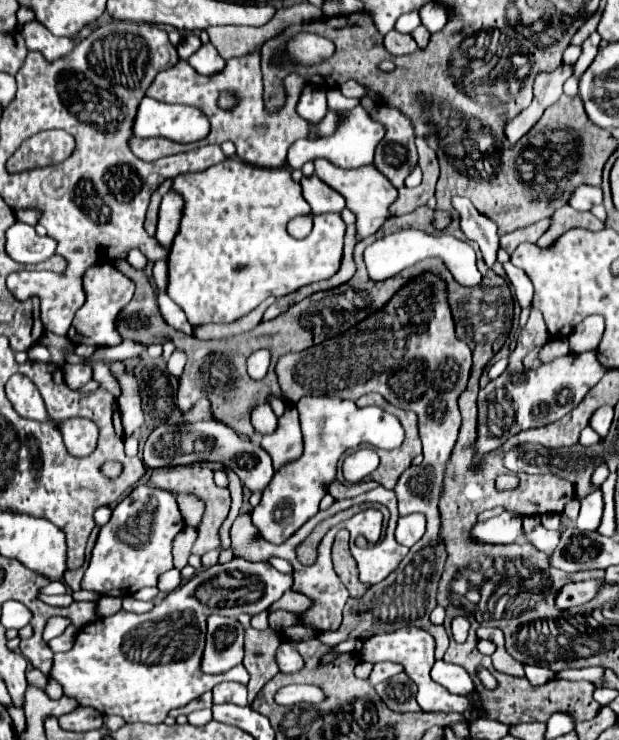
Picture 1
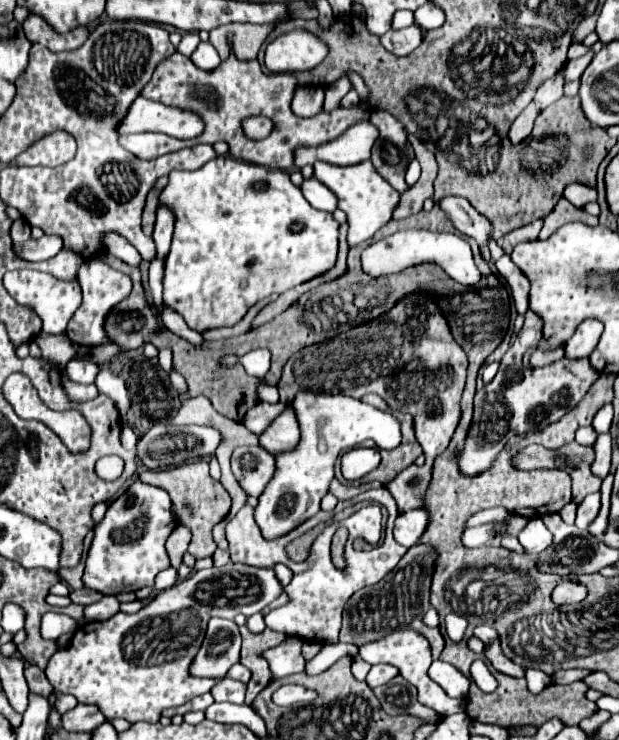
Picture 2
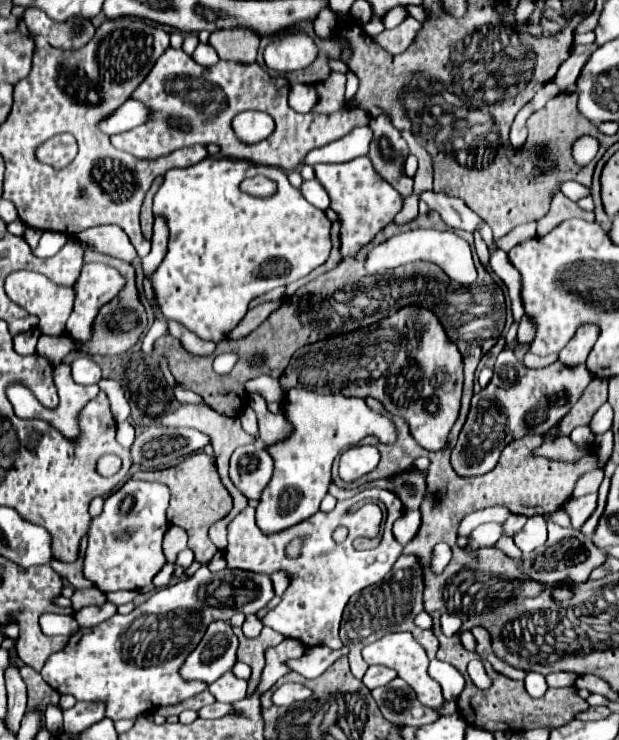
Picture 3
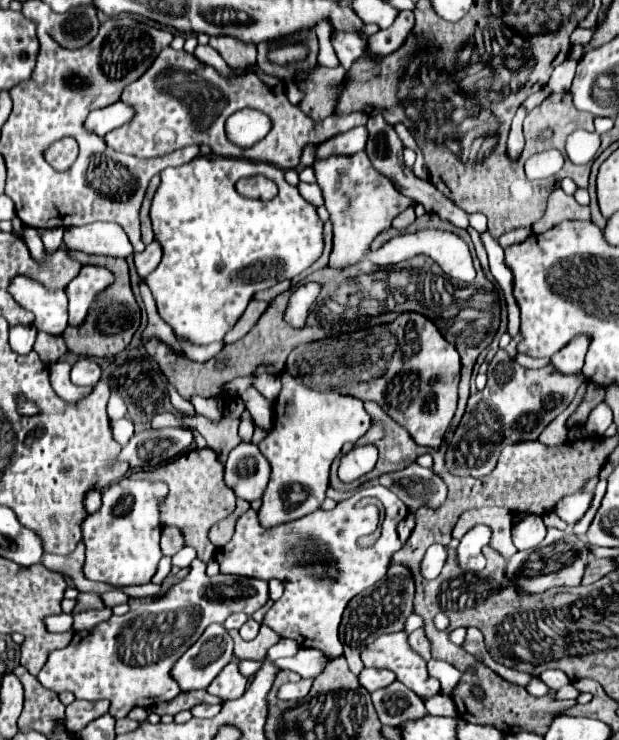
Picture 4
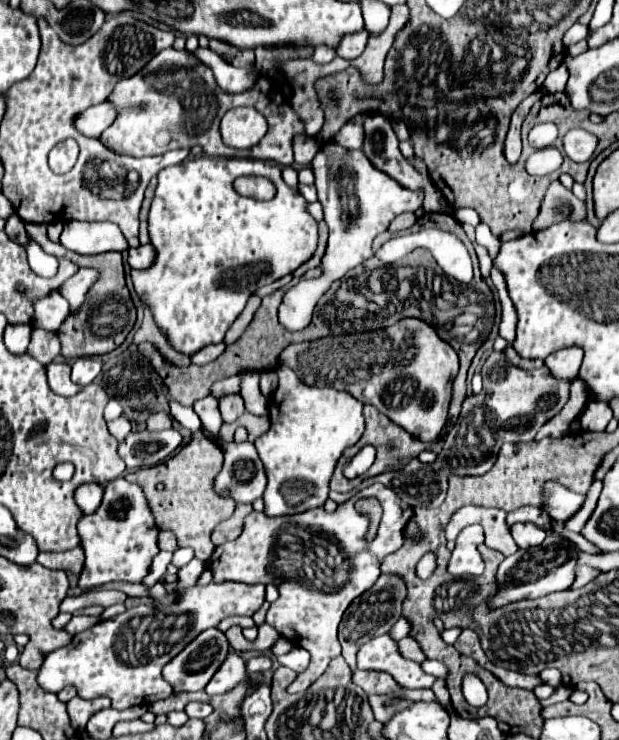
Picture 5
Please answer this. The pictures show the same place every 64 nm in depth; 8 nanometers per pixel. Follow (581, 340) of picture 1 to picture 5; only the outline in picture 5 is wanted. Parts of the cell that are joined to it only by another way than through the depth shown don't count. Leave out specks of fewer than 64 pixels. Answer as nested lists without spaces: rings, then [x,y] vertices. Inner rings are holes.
[[[564,348],[550,354],[544,360],[550,374],[558,380],[572,380],[578,376],[578,368],[582,364],[582,348]]]

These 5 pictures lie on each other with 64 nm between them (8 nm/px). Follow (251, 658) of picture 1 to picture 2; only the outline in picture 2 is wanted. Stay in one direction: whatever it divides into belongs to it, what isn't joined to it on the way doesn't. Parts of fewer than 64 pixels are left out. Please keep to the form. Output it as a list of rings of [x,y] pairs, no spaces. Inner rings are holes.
[[[244,626],[240,628],[242,634],[242,652],[240,652],[240,662],[244,666],[248,666],[248,670],[252,672],[252,678],[248,682],[248,692],[246,692],[246,704],[252,704],[252,700],[258,696],[258,692],[262,688],[266,688],[268,680],[270,680],[270,670],[268,670],[268,662],[262,656],[262,652],[266,650],[266,644],[270,644],[269,649],[277,646],[285,640],[286,635],[275,632],[266,627],[262,634],[250,634]]]

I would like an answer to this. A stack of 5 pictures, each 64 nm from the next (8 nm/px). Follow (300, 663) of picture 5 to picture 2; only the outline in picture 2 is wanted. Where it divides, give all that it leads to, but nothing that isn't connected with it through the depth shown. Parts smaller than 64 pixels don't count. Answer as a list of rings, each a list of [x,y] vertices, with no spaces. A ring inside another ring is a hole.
[[[338,642],[338,644],[324,644],[322,650],[312,660],[306,660],[304,672],[308,676],[322,674],[324,670],[328,670],[342,656],[352,656],[356,652],[358,652],[358,648],[354,644],[342,644],[342,642]]]

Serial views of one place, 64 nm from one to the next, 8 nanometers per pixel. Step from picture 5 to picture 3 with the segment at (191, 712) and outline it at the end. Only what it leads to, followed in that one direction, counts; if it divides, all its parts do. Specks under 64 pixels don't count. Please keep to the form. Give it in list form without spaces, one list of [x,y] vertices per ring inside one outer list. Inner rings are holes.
[[[214,702],[212,706],[204,706],[198,710],[198,716],[200,718],[220,718],[224,714],[232,712],[232,706],[230,704],[222,704],[222,702]]]

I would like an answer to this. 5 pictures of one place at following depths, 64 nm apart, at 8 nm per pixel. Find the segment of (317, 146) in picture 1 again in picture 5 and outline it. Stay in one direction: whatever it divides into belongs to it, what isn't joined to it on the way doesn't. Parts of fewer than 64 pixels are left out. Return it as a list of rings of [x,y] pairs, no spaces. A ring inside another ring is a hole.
[[[346,122],[334,138],[336,138],[336,140],[338,140],[338,144],[342,144],[344,148],[350,148],[350,150],[362,148],[362,140],[364,140],[364,130],[362,130],[362,124]]]

